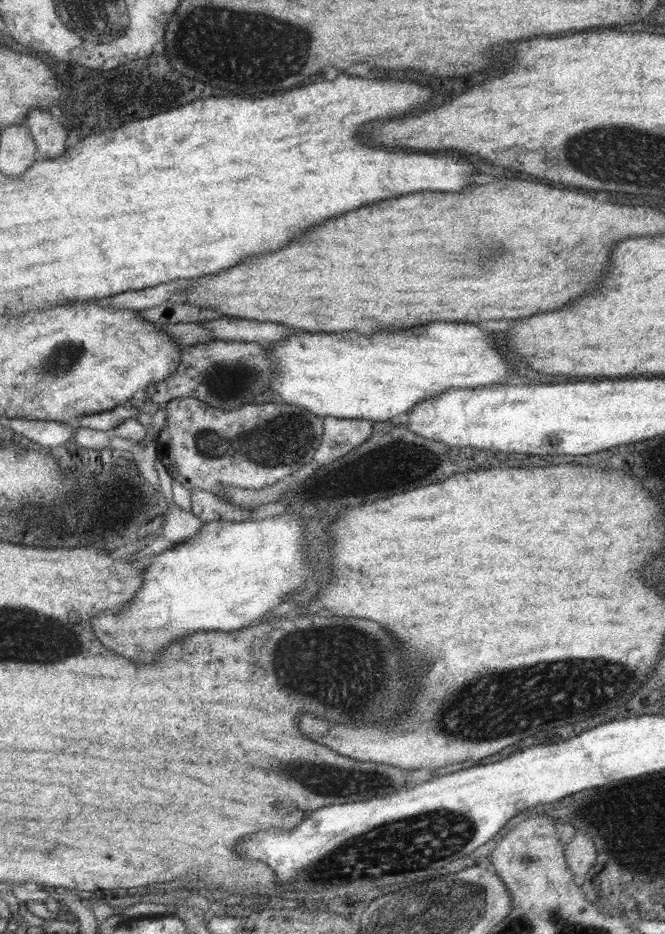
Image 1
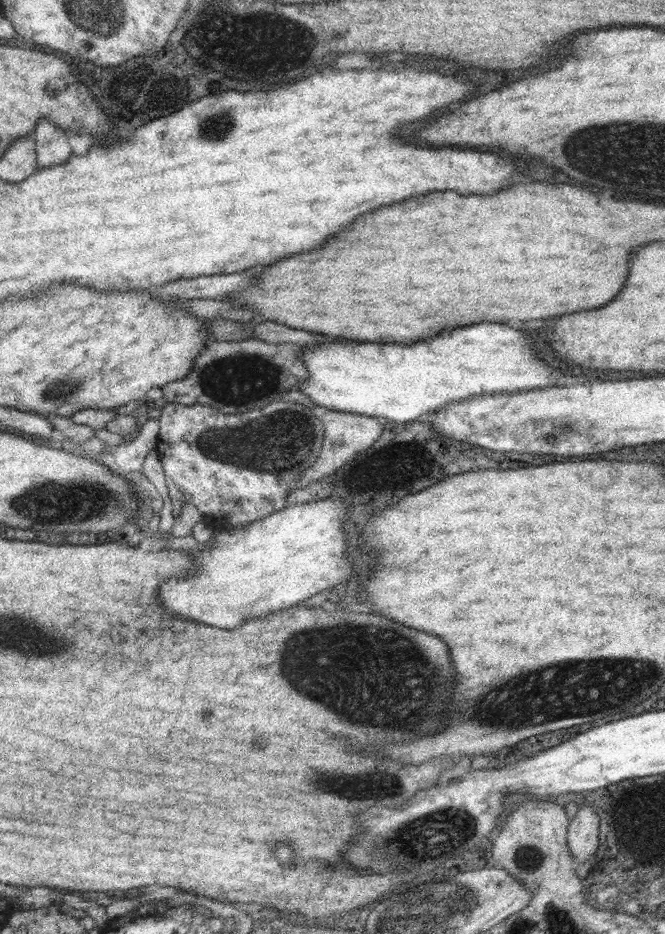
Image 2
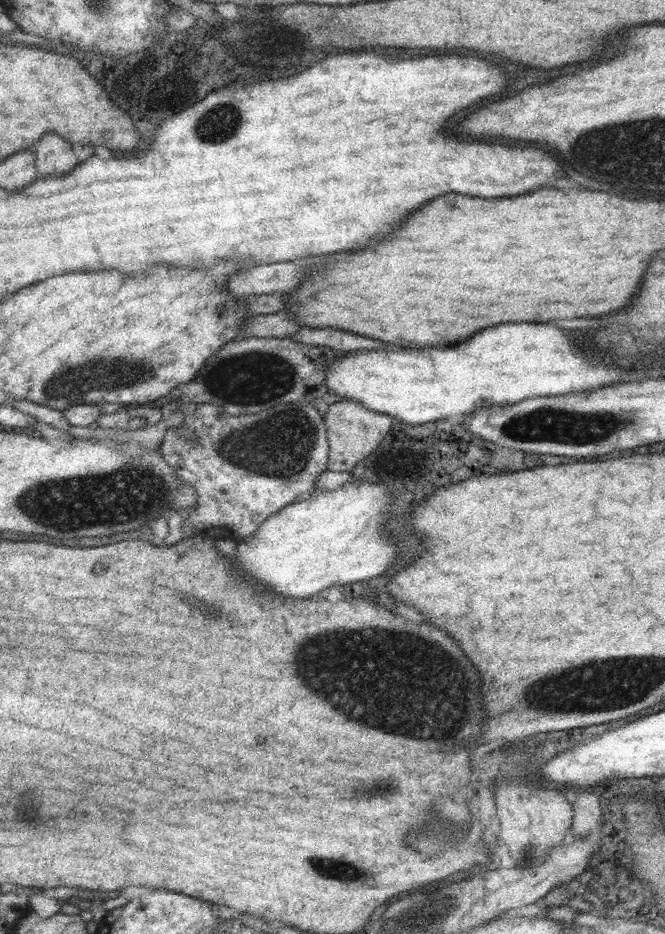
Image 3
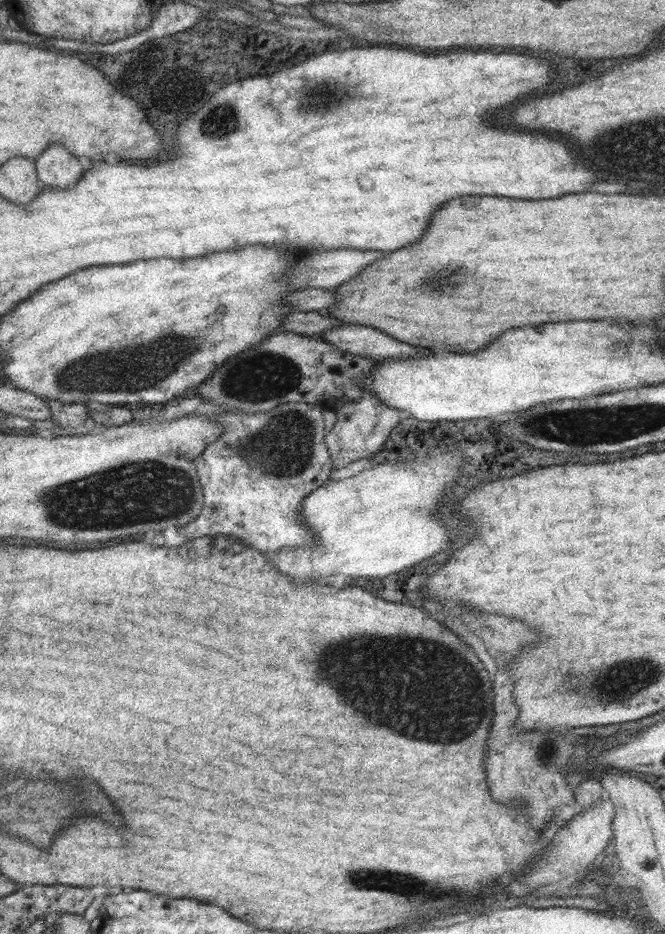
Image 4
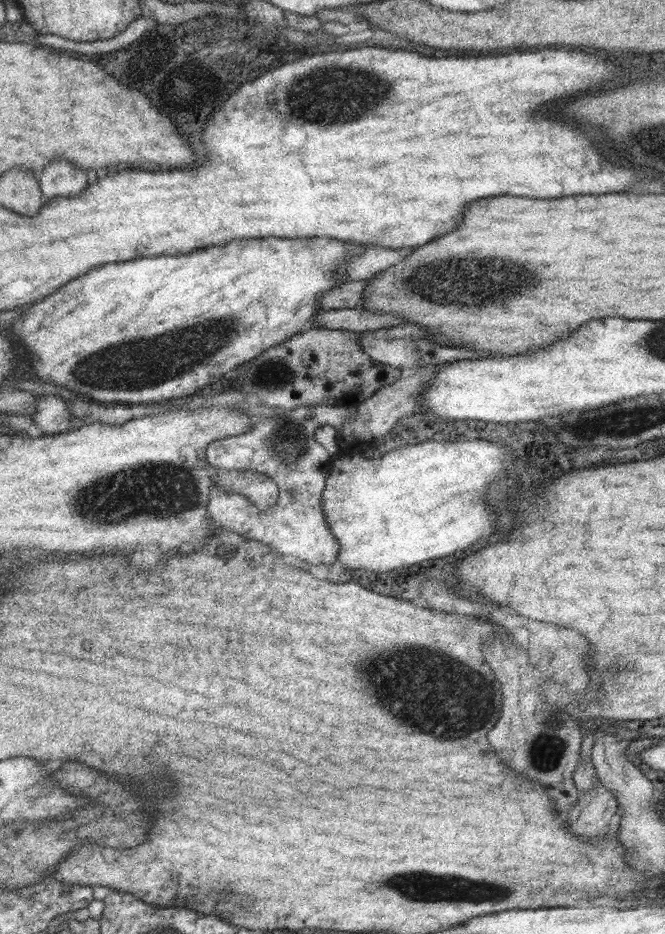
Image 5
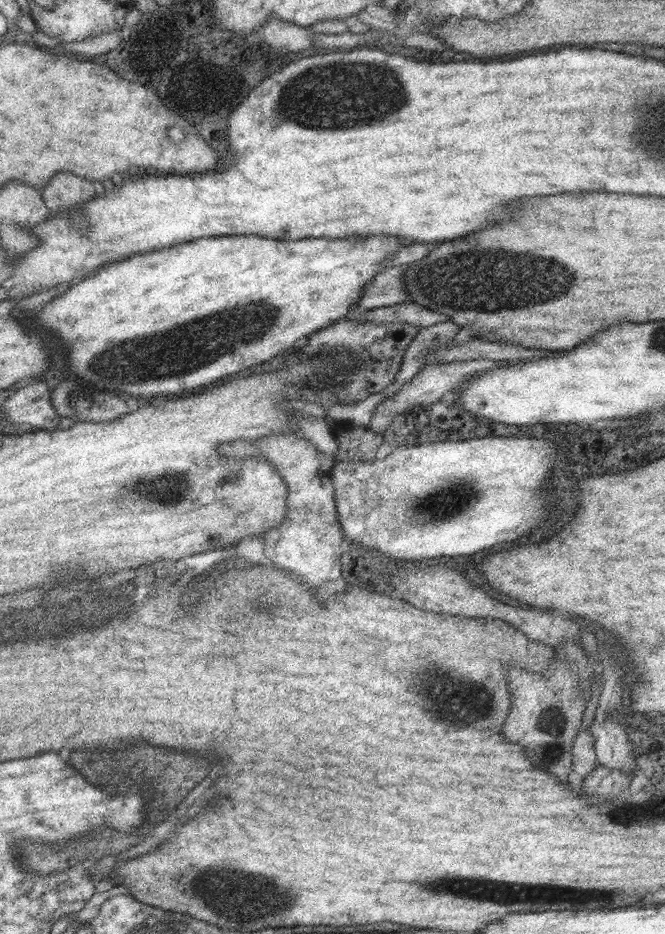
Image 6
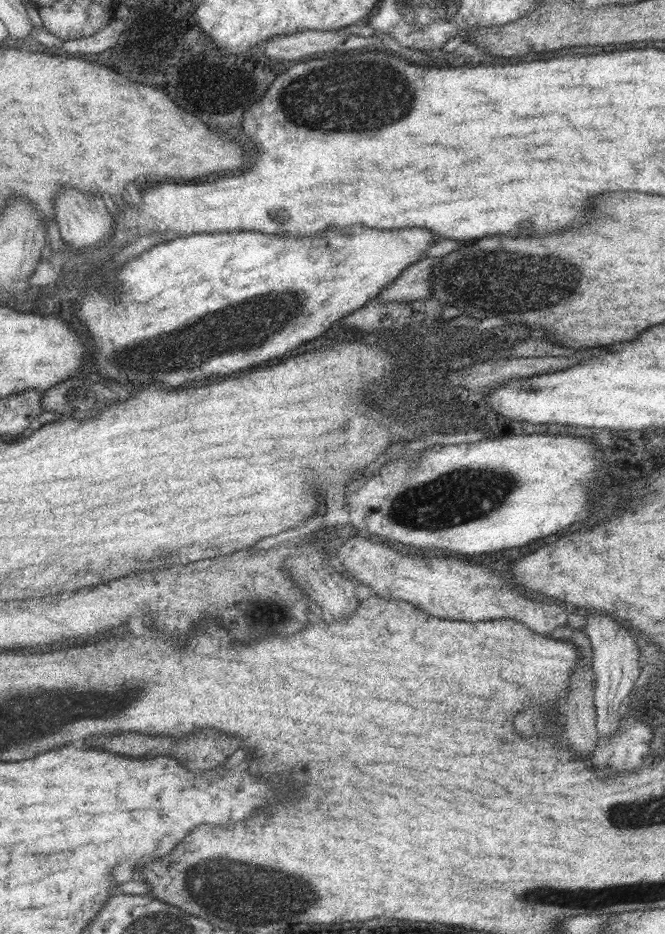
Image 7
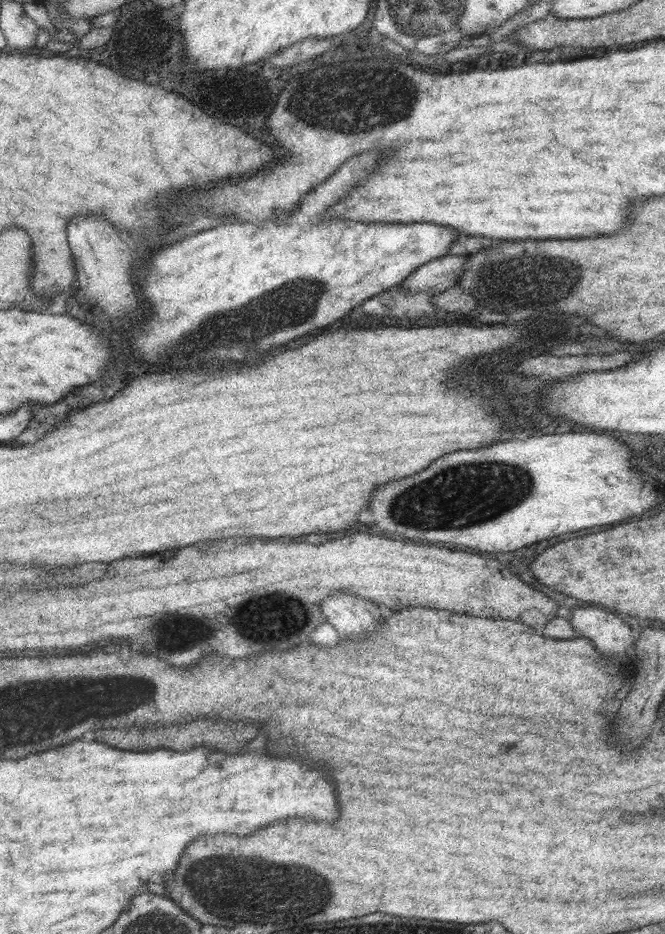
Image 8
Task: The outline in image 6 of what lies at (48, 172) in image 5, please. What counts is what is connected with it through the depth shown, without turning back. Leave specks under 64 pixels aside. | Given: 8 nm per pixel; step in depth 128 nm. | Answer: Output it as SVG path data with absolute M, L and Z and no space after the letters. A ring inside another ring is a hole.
M71 172L55 174L51 180L47 180L47 186L49 188L43 188L41 196L43 196L45 206L51 210L50 214L63 214L65 216L67 212L71 212L69 216L75 218L73 206L87 202L89 198L95 196L93 184L87 182L85 178L71 174Z

